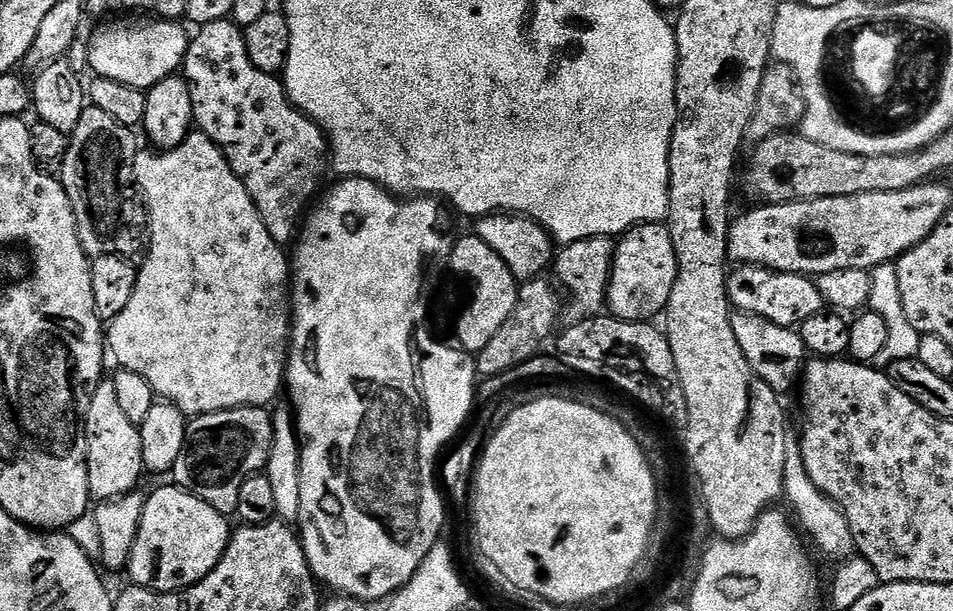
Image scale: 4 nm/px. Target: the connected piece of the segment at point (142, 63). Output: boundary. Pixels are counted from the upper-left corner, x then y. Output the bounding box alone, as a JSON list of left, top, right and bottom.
[87,18,190,90]

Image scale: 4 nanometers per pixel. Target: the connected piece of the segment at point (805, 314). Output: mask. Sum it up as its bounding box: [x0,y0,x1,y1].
[728,264,825,328]

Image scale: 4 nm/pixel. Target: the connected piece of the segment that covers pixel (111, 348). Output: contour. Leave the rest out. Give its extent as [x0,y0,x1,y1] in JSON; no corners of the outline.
[106,130,292,418]

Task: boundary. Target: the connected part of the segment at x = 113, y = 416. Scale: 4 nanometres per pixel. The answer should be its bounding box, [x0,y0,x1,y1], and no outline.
[84,378,145,502]

